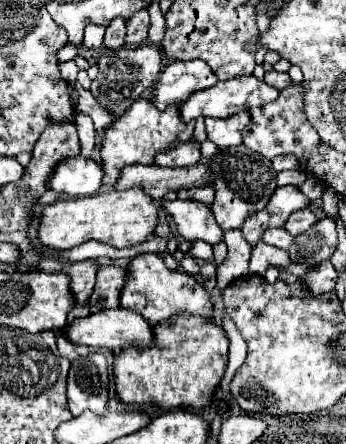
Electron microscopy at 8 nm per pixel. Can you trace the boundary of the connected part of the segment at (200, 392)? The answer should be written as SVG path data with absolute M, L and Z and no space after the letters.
M172 316L168 324L160 324L160 328L154 328L154 344L150 348L128 348L116 354L116 392L126 404L158 404L164 408L206 408L226 372L228 346L230 340L226 332L212 320L200 320L200 316Z

